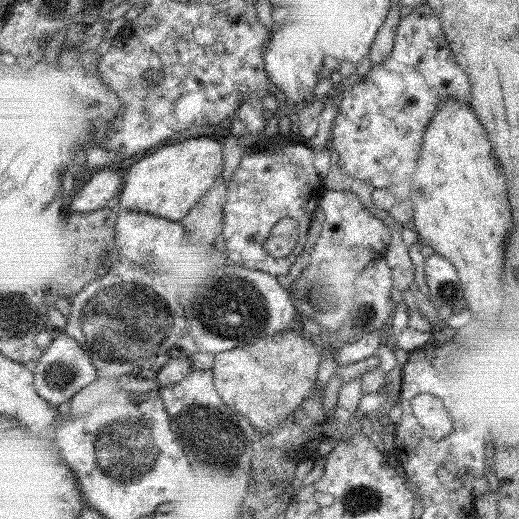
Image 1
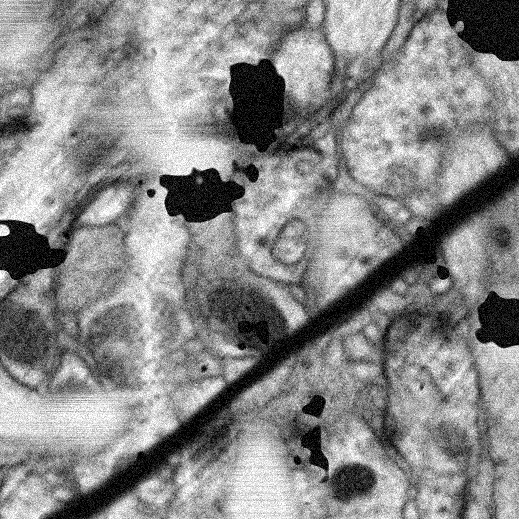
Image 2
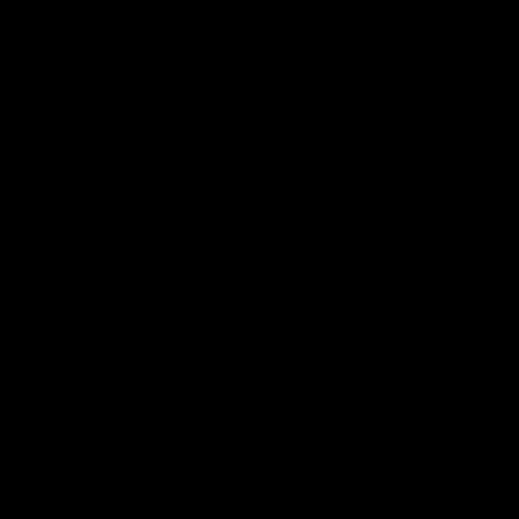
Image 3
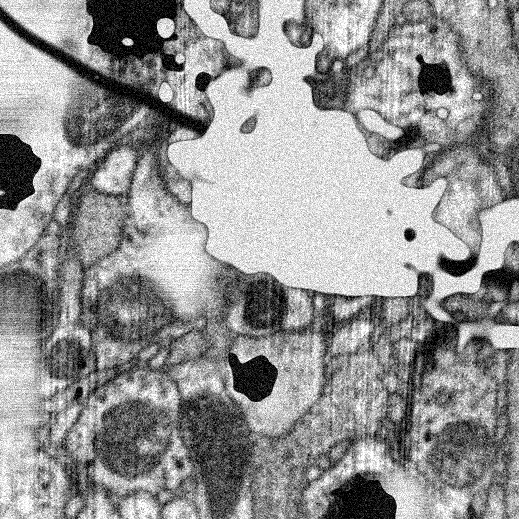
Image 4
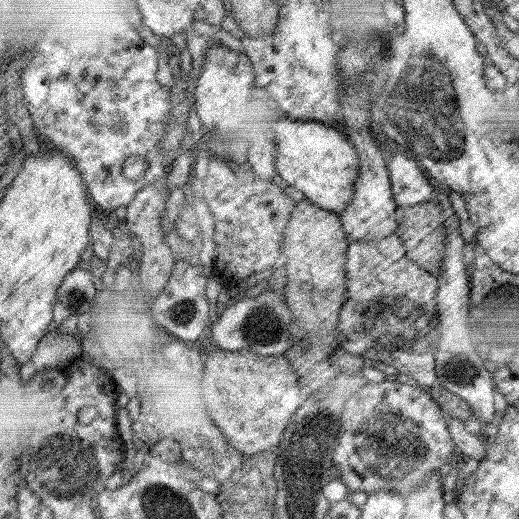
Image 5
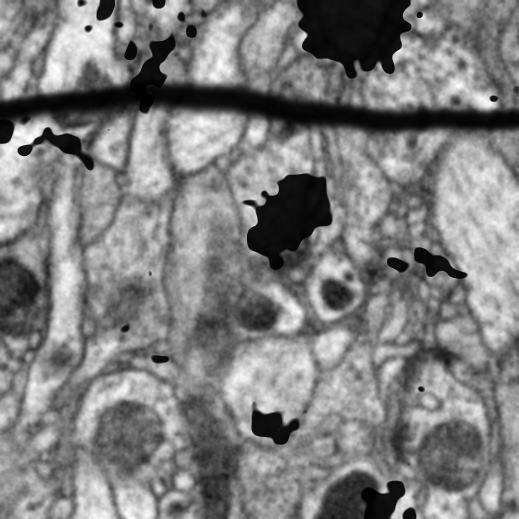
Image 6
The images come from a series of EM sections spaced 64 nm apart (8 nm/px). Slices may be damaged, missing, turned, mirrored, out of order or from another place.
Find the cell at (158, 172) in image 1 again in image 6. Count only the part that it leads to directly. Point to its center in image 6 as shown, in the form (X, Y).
(211, 118)

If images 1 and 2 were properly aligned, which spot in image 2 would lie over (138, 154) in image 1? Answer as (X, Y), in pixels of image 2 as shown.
(148, 173)

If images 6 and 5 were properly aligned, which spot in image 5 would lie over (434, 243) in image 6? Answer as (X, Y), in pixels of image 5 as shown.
(84, 261)

